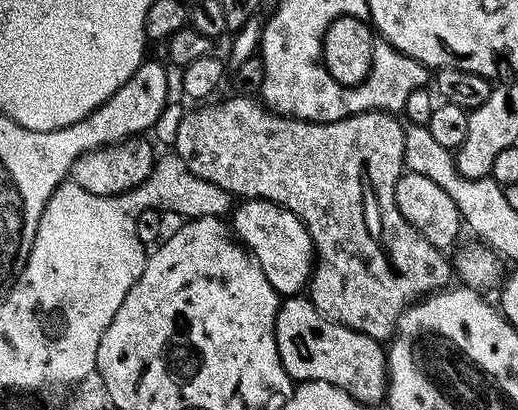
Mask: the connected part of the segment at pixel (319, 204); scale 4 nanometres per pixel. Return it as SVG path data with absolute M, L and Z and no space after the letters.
M238 95L235 99L224 100L223 103L211 102L209 105L195 106L198 107L195 111L187 110L180 121L176 137L172 141L173 150L182 158L184 165L188 165L188 169L192 173L196 173L196 177L204 177L204 181L212 181L212 185L220 185L220 189L230 192L231 196L267 199L296 213L296 217L300 217L300 221L304 221L314 246L314 272L310 274L308 284L308 298L314 308L333 323L339 323L348 329L359 331L379 341L389 340L394 334L398 318L405 313L411 303L433 292L443 290L452 279L452 263L449 258L446 260L447 252L441 247L432 245L432 241L428 241L417 229L408 225L408 221L404 221L404 213L400 213L400 209L396 205L396 181L404 174L406 166L404 133L407 128L401 122L398 124L394 120L397 118L388 111L365 111L359 115L349 115L347 119L337 119L331 123L313 123L307 119L278 115L265 103L257 98L254 99L249 99L246 95Z

